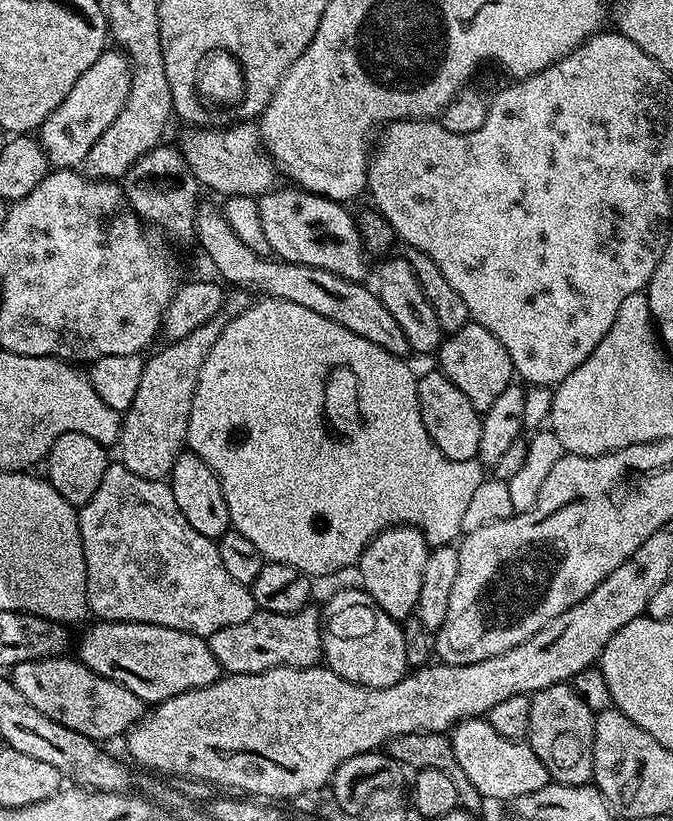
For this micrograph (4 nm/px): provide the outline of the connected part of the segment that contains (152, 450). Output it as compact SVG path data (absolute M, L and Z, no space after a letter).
M232 290L225 295L223 314L216 315L181 340L165 343L161 352L144 360L142 380L133 404L123 413L120 426L119 463L126 465L138 478L164 480L171 477L172 467L185 451L190 422L190 406L202 374L202 366L229 318L241 316L247 310L250 296L244 290Z

